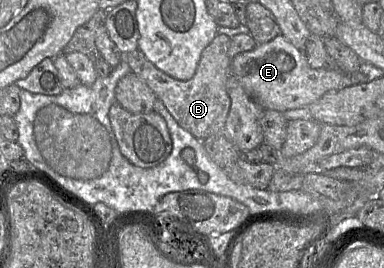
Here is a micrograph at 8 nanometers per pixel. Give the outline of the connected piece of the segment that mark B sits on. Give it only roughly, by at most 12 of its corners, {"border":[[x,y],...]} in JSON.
{"border":[[217,34],[194,76],[170,77],[136,49],[125,55],[180,127],[223,134],[231,101],[230,37]]}

